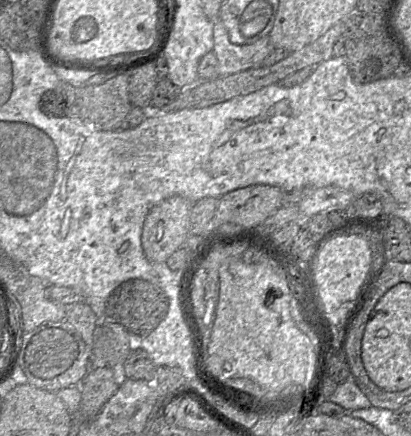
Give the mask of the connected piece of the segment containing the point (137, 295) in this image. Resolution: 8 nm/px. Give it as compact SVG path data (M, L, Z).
M130 279L115 288L108 297L105 317L122 325L136 341L152 332L165 318L167 310L168 299L159 287L143 279Z

